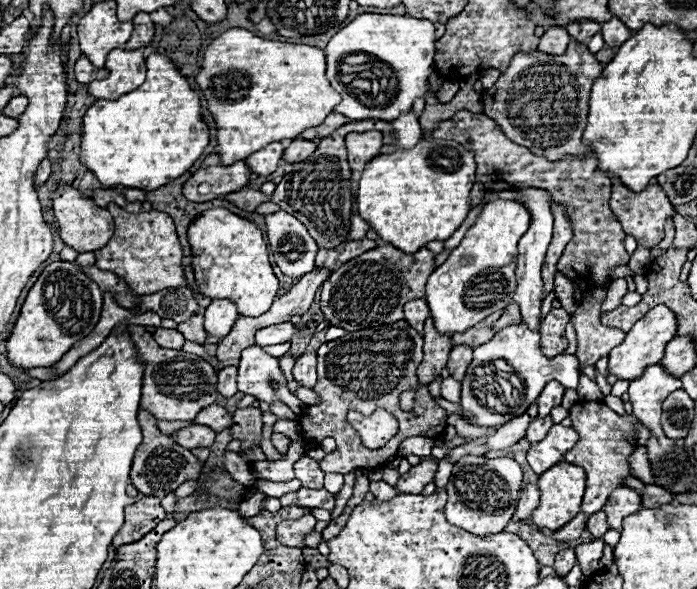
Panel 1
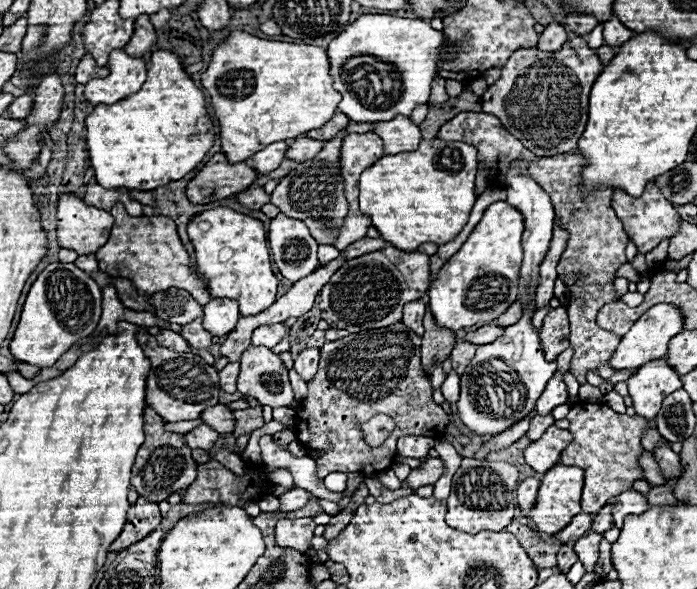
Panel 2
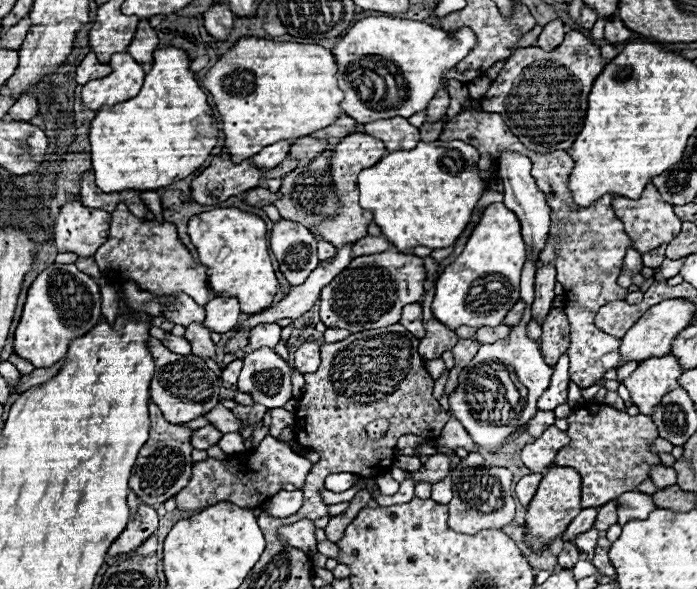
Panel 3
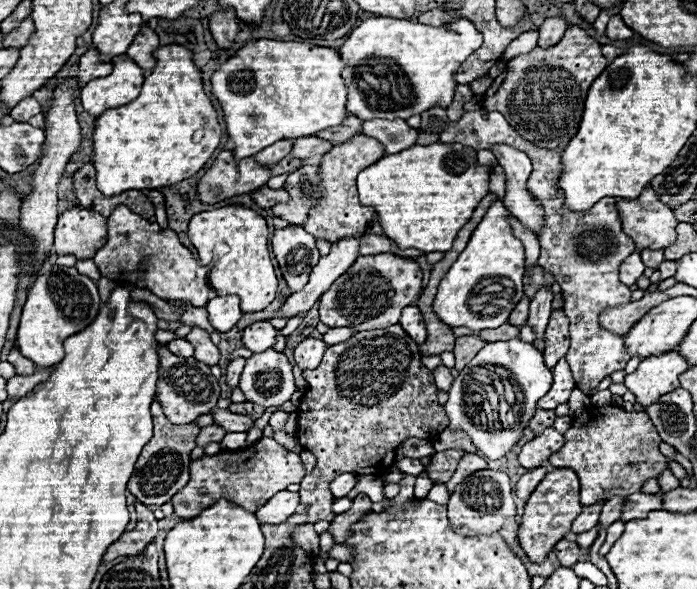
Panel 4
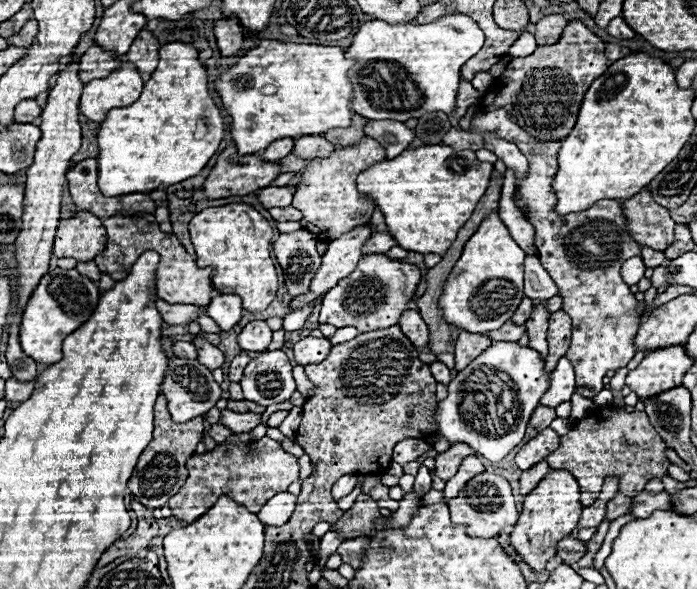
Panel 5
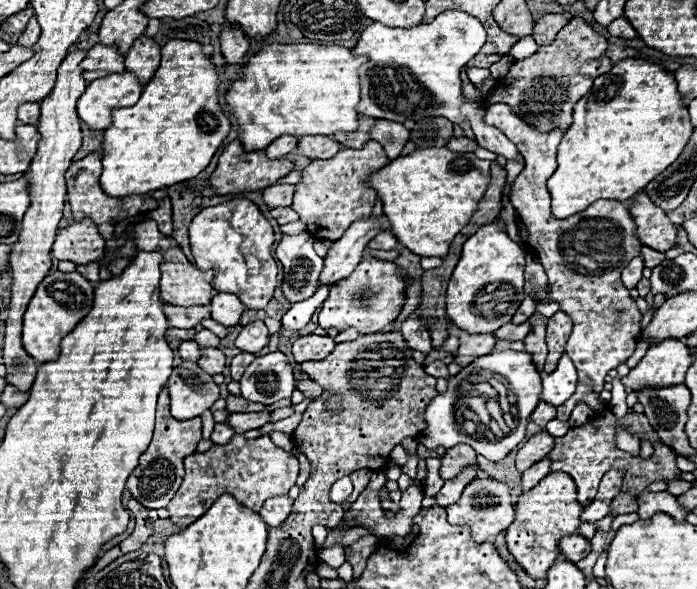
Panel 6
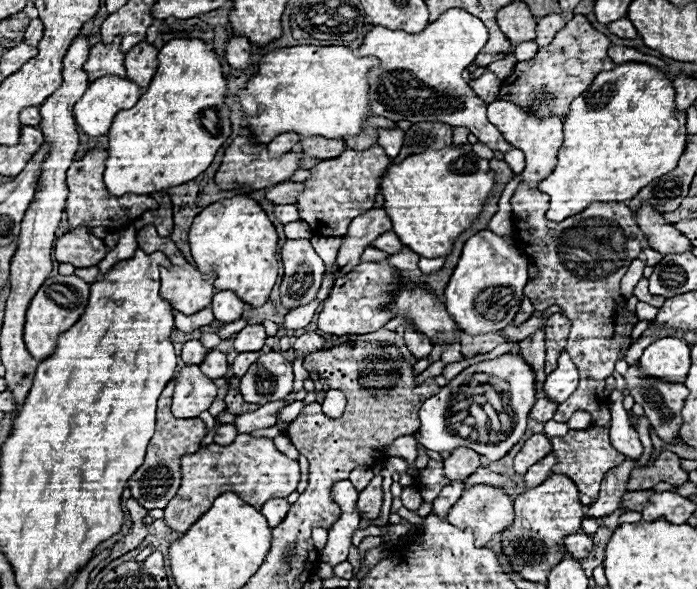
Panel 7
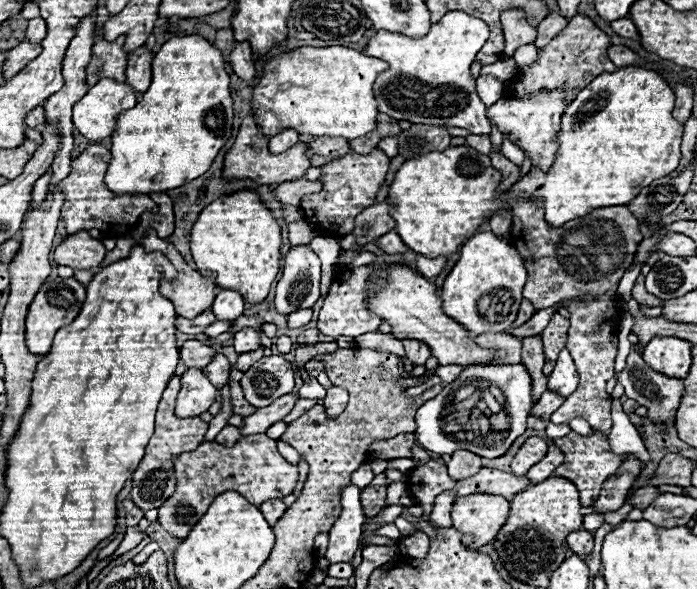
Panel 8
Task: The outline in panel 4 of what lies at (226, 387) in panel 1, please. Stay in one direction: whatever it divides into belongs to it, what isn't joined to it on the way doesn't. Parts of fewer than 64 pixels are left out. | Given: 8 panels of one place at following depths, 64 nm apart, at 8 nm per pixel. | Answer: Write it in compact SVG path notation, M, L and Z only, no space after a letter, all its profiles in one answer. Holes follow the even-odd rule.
M234 358L226 370L226 382L234 388L238 386L238 380L240 380L240 374L242 374L242 368L246 364L246 358Z

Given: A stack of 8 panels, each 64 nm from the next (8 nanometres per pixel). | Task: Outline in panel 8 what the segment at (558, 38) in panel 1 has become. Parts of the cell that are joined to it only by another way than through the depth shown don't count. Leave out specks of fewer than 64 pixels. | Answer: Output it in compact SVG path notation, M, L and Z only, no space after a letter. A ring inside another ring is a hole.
M552 12L550 16L546 16L540 24L538 24L538 38L536 38L536 46L544 48L554 36L558 36L564 28L566 28L568 20L562 18L558 12Z

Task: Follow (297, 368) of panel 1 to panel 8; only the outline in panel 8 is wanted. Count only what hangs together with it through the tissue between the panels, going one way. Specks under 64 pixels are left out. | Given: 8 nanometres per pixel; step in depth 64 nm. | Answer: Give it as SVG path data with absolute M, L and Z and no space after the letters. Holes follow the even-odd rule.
M310 328L310 330L304 330L300 336L298 336L298 346L310 346L310 344L318 344L318 328Z

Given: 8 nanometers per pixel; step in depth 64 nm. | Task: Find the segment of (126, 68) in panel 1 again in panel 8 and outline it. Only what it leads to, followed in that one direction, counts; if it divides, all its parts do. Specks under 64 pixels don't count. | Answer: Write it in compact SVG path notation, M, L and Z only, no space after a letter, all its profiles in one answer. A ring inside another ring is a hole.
M102 78L80 102L74 104L72 122L84 138L98 142L110 138L120 112L132 110L136 104L138 94L130 86L118 82L114 84L110 78Z

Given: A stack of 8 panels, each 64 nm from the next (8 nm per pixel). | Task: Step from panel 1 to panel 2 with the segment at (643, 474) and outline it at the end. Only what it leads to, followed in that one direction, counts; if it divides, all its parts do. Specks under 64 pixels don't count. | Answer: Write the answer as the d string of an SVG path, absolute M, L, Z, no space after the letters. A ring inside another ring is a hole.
M652 452L642 454L642 468L644 468L644 478L646 478L650 484L654 484L654 486L666 484L666 478L664 478L664 474L660 472L656 460L652 458Z

